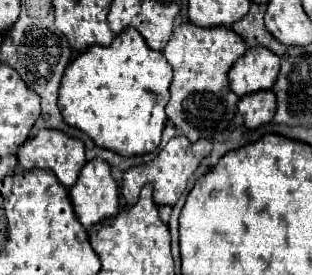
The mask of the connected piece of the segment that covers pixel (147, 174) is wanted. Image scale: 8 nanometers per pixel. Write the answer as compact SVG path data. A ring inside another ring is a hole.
M178 134L174 136L162 150L160 154L148 162L148 164L140 164L140 166L132 166L124 172L124 178L122 178L122 194L126 198L128 204L134 204L138 202L138 196L140 196L140 190L144 184L152 184L154 186L154 202L156 204L168 204L168 206L174 206L176 200L182 196L186 184L188 184L188 178L192 176L192 172L198 168L198 164L202 162L202 158L206 158L212 150L212 142L206 140L206 138L200 138L196 142L190 142L184 134Z

